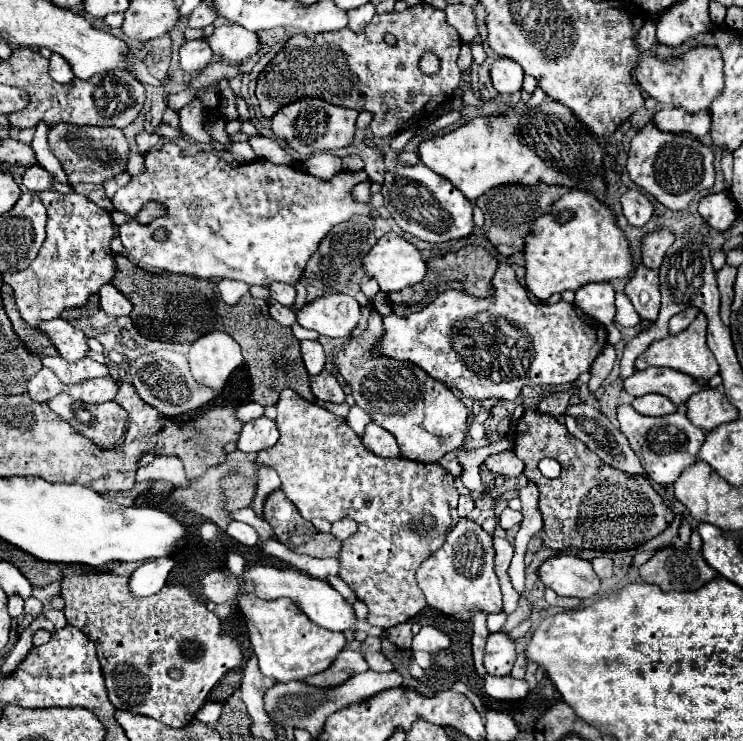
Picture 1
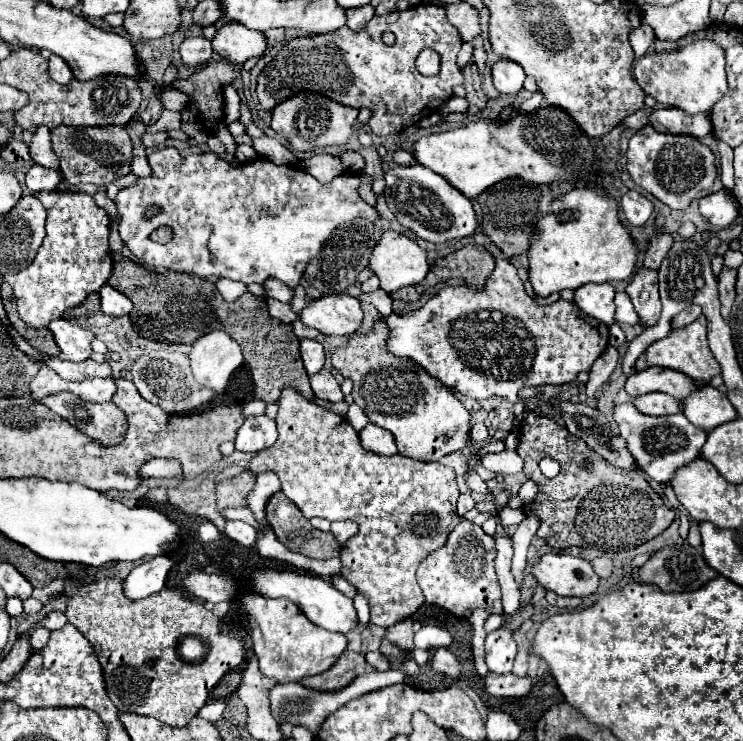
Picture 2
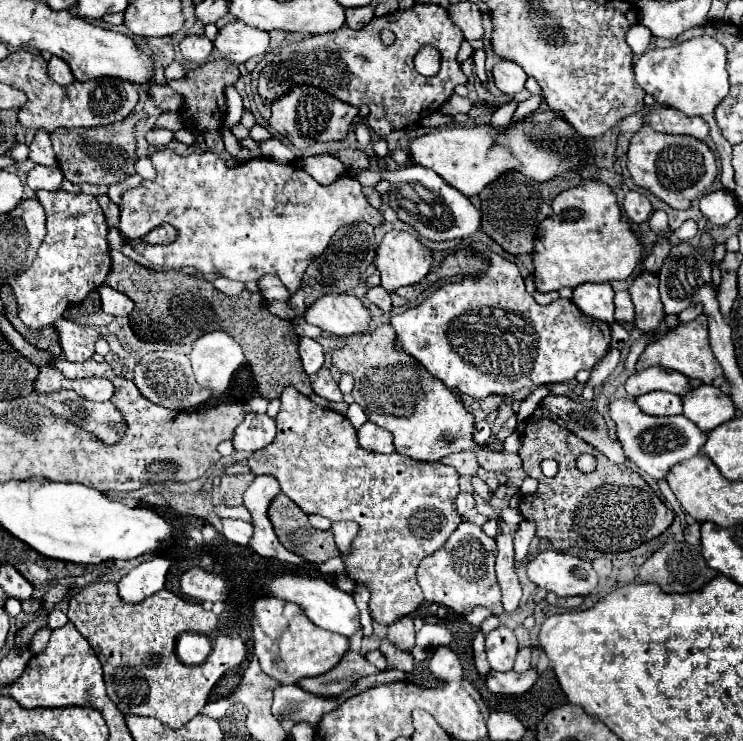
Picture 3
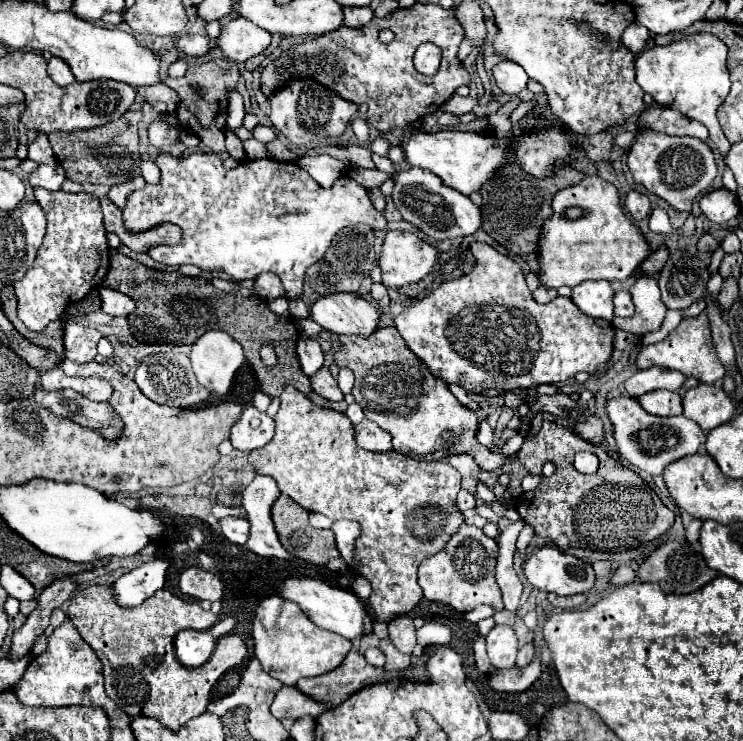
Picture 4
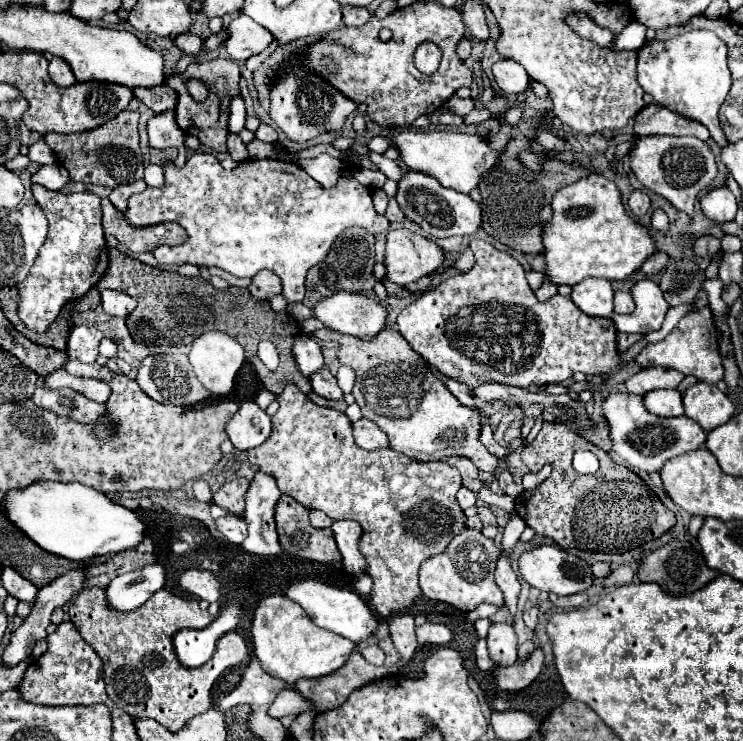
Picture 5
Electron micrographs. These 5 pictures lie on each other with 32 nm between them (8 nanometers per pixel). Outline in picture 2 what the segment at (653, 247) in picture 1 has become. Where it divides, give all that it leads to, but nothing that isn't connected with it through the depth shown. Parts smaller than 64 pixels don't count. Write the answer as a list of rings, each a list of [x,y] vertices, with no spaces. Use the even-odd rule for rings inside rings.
[[[660,232],[660,234],[652,236],[648,240],[648,250],[644,254],[644,266],[652,268],[652,270],[658,270],[666,252],[668,252],[668,248],[672,246],[672,242],[674,242],[674,236],[668,234],[668,232]]]

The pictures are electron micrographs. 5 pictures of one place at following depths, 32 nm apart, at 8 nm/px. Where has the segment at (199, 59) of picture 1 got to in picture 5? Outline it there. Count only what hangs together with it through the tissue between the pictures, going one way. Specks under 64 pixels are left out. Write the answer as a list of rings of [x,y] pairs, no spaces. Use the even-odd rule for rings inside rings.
[[[180,34],[174,38],[174,44],[184,52],[184,54],[200,54],[204,50],[206,38],[196,36],[196,34]]]

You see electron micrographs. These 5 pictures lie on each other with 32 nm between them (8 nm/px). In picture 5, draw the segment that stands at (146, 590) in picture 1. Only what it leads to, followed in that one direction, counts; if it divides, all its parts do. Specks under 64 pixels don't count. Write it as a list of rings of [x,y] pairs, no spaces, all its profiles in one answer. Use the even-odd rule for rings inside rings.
[[[152,562],[144,568],[116,576],[106,586],[106,590],[110,606],[128,612],[142,606],[162,586],[164,586],[164,564]]]

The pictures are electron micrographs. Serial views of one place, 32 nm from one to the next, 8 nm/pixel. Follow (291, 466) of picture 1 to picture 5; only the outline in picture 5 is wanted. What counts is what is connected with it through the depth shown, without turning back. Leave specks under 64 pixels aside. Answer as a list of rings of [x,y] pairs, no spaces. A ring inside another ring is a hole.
[[[288,384],[282,394],[278,396],[278,402],[280,402],[280,408],[278,412],[272,416],[272,422],[274,422],[274,430],[272,430],[272,436],[262,444],[262,448],[252,448],[248,450],[248,460],[250,464],[258,466],[260,472],[264,474],[270,474],[276,478],[278,482],[278,488],[282,494],[288,494],[290,498],[294,498],[296,502],[300,502],[304,508],[310,508],[310,510],[322,510],[326,516],[330,516],[332,520],[356,520],[360,526],[362,526],[362,538],[360,538],[360,552],[362,556],[366,558],[366,574],[372,578],[374,586],[372,586],[372,594],[370,594],[370,604],[374,608],[374,612],[378,614],[378,618],[386,620],[388,616],[392,616],[394,612],[402,612],[402,610],[408,610],[422,594],[420,586],[418,586],[418,568],[420,564],[430,558],[430,556],[436,556],[440,550],[444,550],[448,546],[448,542],[452,540],[452,536],[456,536],[462,528],[464,528],[464,522],[466,522],[466,516],[464,512],[460,510],[460,506],[456,504],[456,492],[458,488],[462,486],[462,480],[460,480],[460,472],[446,464],[446,462],[418,462],[414,458],[408,458],[404,454],[398,454],[396,450],[376,450],[376,452],[368,452],[360,446],[356,446],[354,442],[354,434],[352,434],[352,422],[348,420],[346,414],[342,412],[336,412],[332,408],[324,408],[324,406],[316,406],[306,394],[302,394],[294,384]]]

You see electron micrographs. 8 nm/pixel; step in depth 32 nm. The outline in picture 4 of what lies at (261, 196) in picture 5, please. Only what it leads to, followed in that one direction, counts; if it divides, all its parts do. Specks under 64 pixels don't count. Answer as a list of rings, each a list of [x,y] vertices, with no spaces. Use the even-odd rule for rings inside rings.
[[[194,152],[190,156],[158,154],[156,166],[160,168],[160,182],[146,184],[142,190],[134,190],[126,196],[126,206],[122,208],[124,228],[132,234],[146,232],[158,224],[170,222],[182,230],[182,240],[174,245],[159,245],[144,252],[160,266],[198,266],[202,272],[226,272],[232,280],[256,280],[262,272],[278,274],[286,296],[294,298],[302,294],[302,280],[316,260],[324,256],[328,244],[340,228],[352,224],[368,224],[374,230],[386,226],[386,218],[378,212],[366,190],[348,176],[342,176],[330,188],[322,188],[308,172],[304,172],[294,162],[276,162],[272,158],[244,160],[236,168],[226,170],[218,154]]]

